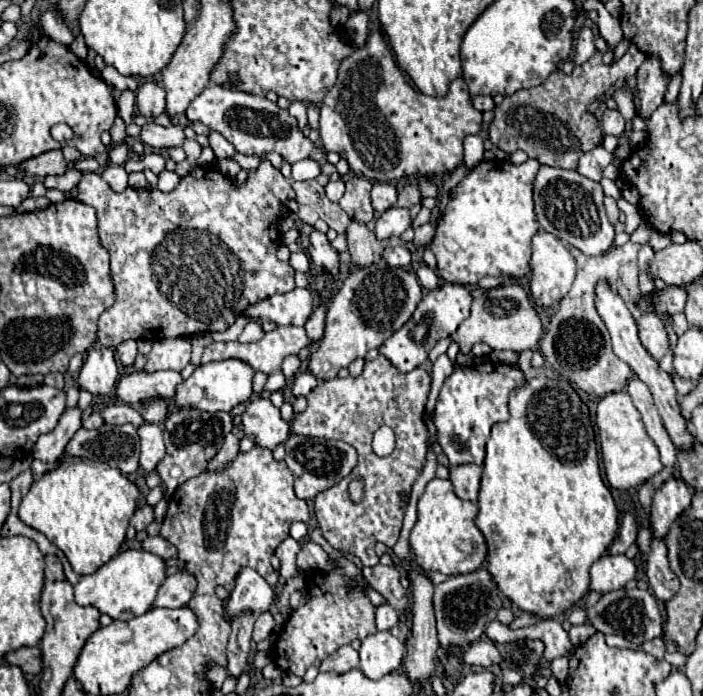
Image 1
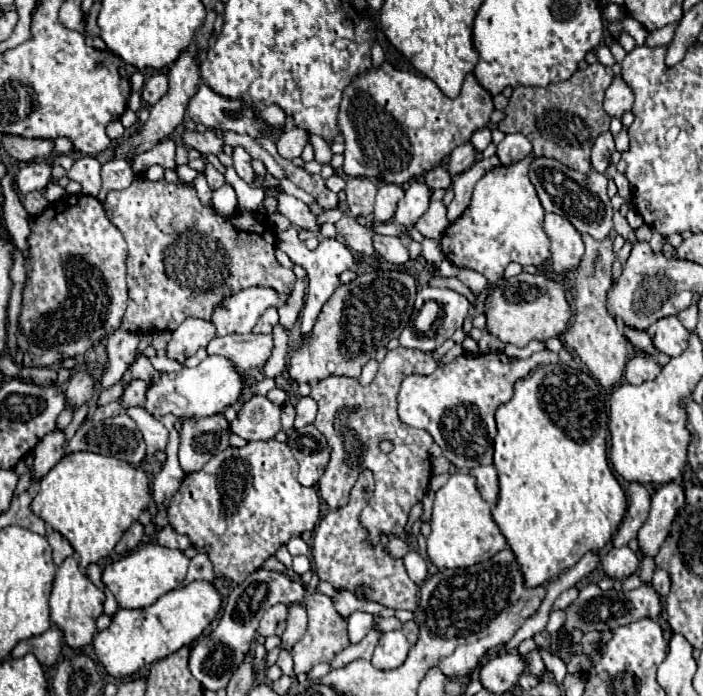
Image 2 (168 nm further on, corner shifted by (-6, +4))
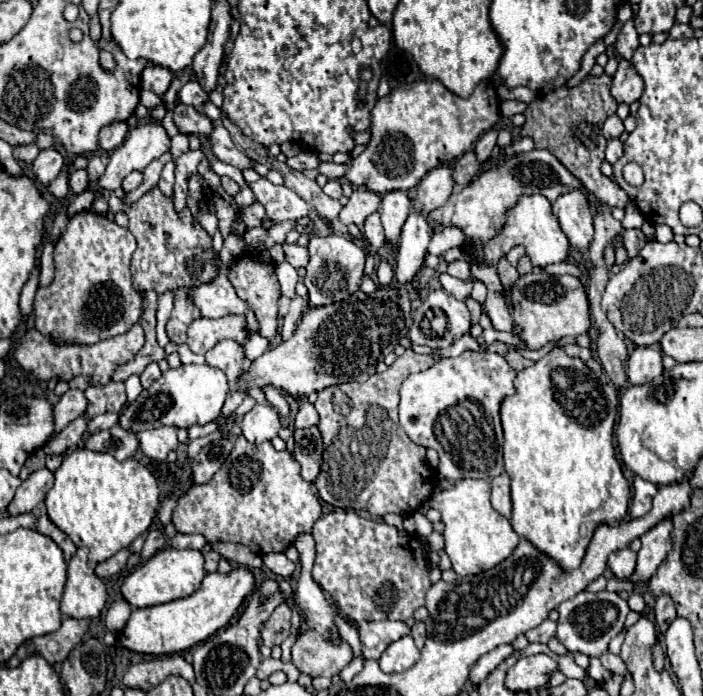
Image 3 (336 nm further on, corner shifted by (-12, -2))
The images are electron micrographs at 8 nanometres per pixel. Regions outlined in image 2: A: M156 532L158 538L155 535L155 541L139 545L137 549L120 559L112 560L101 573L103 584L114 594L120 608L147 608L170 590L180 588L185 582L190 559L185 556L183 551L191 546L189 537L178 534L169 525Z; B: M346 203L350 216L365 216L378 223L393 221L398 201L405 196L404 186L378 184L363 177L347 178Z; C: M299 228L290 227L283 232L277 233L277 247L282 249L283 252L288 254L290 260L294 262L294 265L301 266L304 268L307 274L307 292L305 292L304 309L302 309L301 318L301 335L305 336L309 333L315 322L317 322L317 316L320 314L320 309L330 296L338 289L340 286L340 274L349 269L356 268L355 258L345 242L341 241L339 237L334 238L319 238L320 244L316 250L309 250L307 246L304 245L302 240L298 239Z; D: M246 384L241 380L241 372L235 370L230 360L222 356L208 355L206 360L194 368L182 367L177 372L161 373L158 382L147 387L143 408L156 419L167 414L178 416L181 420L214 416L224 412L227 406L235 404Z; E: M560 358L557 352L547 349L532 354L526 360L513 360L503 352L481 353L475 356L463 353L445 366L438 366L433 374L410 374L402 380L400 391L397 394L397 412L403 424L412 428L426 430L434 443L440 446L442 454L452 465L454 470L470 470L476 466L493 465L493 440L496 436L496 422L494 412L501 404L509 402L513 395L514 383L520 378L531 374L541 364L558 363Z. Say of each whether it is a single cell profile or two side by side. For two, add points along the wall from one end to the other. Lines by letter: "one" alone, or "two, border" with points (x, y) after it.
A: two, border (155, 541), (169, 547), (182, 551)
B: two, border (378, 184), (374, 201), (371, 218)
C: one
D: one
E: one

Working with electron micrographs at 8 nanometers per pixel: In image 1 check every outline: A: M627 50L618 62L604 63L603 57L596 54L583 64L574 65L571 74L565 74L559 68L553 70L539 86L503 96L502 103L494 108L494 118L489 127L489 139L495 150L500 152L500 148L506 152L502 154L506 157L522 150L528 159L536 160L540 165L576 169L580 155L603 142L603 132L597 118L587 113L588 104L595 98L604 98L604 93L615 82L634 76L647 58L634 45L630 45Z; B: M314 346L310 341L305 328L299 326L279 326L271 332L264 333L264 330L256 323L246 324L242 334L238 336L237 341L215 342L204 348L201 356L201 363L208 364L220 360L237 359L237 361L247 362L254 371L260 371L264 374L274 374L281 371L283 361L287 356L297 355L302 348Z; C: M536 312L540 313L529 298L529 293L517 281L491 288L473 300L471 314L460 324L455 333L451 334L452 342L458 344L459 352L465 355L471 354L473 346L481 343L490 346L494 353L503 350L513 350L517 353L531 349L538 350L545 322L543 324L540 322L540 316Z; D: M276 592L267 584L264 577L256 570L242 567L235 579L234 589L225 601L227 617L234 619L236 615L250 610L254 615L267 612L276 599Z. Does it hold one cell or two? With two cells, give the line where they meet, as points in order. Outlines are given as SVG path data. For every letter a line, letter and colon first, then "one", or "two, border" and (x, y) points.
A: one
B: two, border (265, 333), (255, 341), (237, 341)
C: one
D: one

